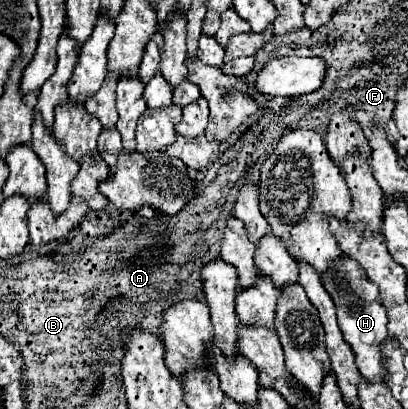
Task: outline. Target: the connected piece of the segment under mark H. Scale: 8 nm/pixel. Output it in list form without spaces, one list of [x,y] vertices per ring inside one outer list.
[[[340,258],[332,262],[328,276],[324,278],[324,288],[332,296],[336,310],[338,310],[338,324],[342,328],[342,334],[350,348],[356,354],[356,364],[362,376],[368,382],[384,382],[386,366],[382,364],[382,340],[386,340],[386,310],[378,302],[378,286],[366,280],[364,270],[352,260],[352,258]]]

